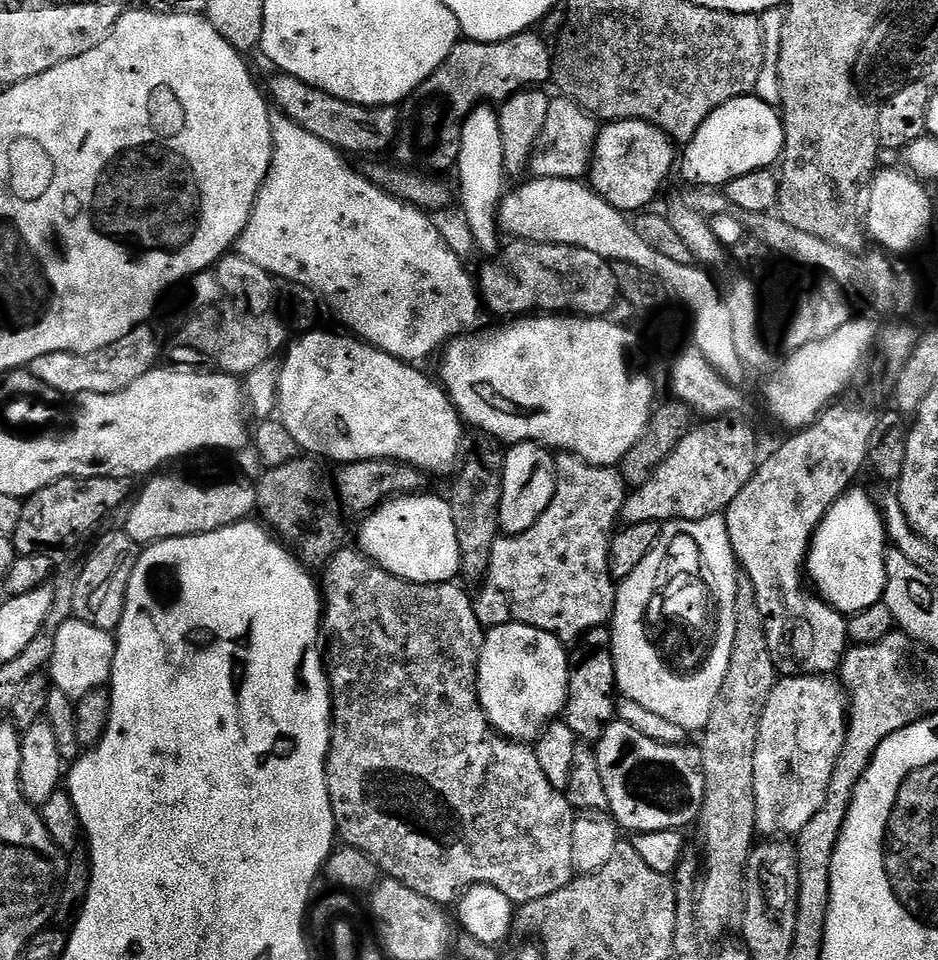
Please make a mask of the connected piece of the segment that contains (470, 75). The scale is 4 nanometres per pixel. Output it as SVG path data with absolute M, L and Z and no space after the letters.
M529 30L518 34L514 38L506 38L502 42L478 42L467 38L461 39L453 47L450 58L442 62L442 66L418 90L413 92L402 104L402 119L400 131L396 133L394 153L401 160L403 167L408 170L423 170L428 174L450 173L459 162L460 135L462 134L464 120L469 112L477 105L485 102L503 102L518 95L525 89L533 86L544 86L548 80L553 79L552 61L553 49L535 31Z

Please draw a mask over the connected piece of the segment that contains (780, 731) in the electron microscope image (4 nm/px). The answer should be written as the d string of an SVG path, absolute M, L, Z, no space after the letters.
M788 674L777 679L770 698L766 698L754 750L756 831L761 837L799 836L826 802L830 774L834 774L834 762L842 754L848 733L848 697L833 680L828 676Z

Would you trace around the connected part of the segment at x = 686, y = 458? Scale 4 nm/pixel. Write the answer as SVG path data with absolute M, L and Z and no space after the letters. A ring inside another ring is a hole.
M716 418L705 428L693 427L678 442L676 449L654 470L652 477L640 488L633 488L625 495L624 505L620 511L620 520L625 525L638 522L671 522L673 520L701 520L707 516L721 515L738 498L738 494L750 482L758 467L756 456L756 432L748 424L731 424L731 419Z

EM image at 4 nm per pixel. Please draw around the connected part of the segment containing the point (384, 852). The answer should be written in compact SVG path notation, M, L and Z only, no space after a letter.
M341 548L322 572L322 632L326 637L326 667L332 690L332 745L328 747L328 763L324 765L324 773L339 839L347 847L366 853L385 877L410 886L410 890L441 906L455 905L465 890L475 884L489 884L502 890L502 894L506 894L506 898L510 898L516 906L562 890L574 879L572 835L578 816L567 795L550 786L546 774L542 774L535 747L501 736L489 724L488 716L482 710L476 689L476 667L486 629L478 622L473 597L467 596L456 582L406 582L382 570L363 552L352 548Z

